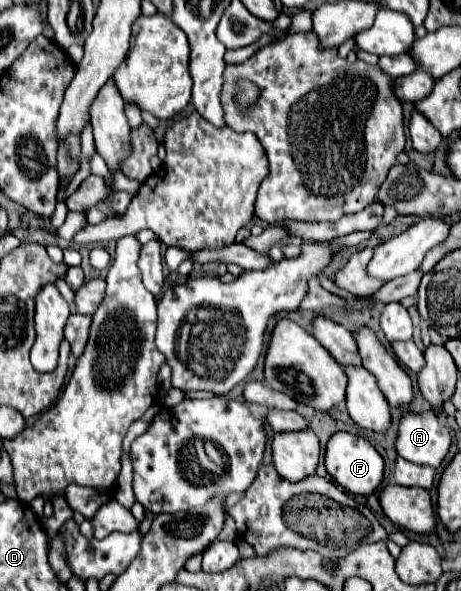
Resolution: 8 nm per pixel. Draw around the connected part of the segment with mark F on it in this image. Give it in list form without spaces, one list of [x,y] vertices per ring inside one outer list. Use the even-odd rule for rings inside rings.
[[[335,433],[329,443],[327,443],[327,451],[325,451],[325,467],[329,471],[329,475],[349,493],[353,495],[363,495],[369,497],[371,493],[377,491],[377,487],[383,481],[383,457],[375,451],[375,447],[365,441],[363,437],[351,435],[351,433]]]

